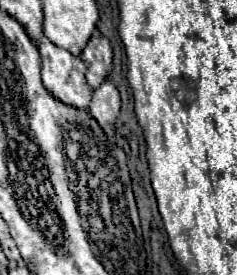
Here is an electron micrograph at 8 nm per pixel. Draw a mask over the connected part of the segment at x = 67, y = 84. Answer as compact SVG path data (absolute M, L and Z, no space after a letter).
M46 36L38 38L42 56L42 82L64 104L88 110L92 88L86 82L84 62L68 50L52 44Z

